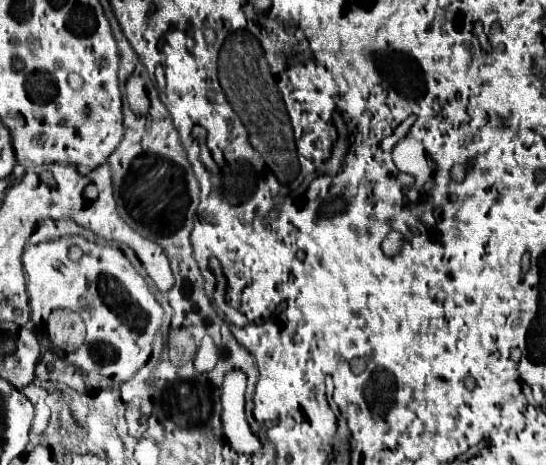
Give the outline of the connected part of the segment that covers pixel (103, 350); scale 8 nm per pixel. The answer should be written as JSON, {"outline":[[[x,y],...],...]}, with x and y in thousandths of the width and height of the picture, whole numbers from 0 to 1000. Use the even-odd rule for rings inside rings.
{"outline":[[[119,508],[64,529],[49,525],[38,559],[53,602],[49,632],[57,692],[68,710],[79,705],[82,680],[90,680],[101,662],[141,667],[159,697],[156,735],[141,757],[115,766],[126,783],[156,804],[178,800],[225,822],[273,774],[280,723],[299,692],[299,662],[222,538],[163,520],[148,508]],[[130,529],[148,533],[148,559],[126,555]],[[192,542],[200,542],[200,594],[192,594]]]}

